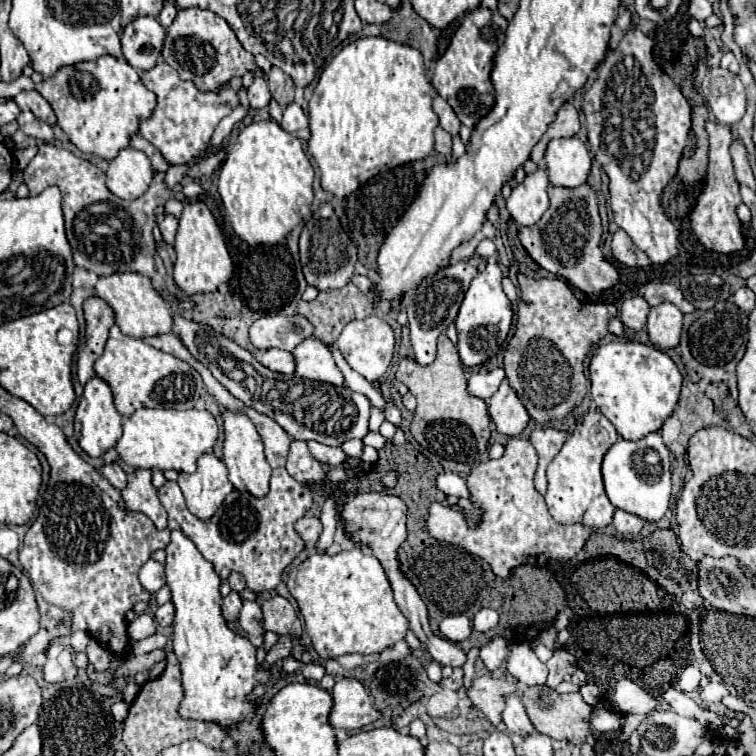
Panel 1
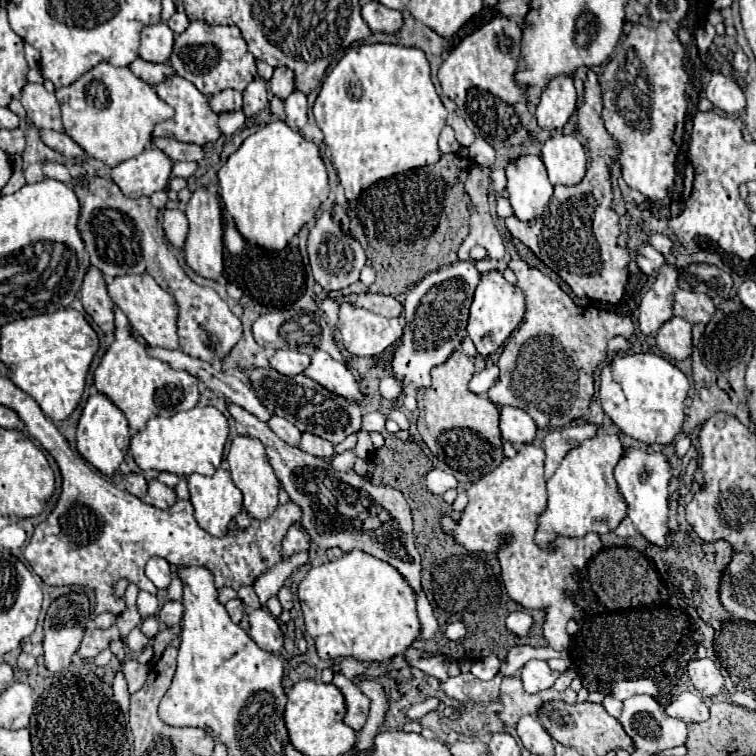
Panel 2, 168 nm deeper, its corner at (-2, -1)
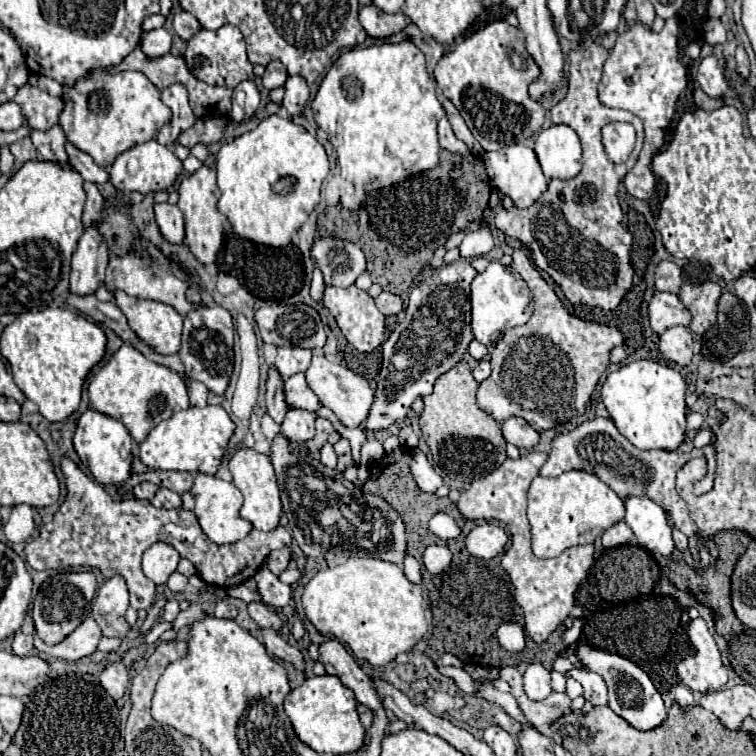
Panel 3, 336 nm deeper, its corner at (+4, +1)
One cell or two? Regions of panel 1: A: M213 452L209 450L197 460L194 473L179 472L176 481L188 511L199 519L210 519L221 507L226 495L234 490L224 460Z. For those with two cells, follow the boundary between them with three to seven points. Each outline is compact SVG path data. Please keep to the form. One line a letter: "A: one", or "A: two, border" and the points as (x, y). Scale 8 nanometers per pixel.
A: one

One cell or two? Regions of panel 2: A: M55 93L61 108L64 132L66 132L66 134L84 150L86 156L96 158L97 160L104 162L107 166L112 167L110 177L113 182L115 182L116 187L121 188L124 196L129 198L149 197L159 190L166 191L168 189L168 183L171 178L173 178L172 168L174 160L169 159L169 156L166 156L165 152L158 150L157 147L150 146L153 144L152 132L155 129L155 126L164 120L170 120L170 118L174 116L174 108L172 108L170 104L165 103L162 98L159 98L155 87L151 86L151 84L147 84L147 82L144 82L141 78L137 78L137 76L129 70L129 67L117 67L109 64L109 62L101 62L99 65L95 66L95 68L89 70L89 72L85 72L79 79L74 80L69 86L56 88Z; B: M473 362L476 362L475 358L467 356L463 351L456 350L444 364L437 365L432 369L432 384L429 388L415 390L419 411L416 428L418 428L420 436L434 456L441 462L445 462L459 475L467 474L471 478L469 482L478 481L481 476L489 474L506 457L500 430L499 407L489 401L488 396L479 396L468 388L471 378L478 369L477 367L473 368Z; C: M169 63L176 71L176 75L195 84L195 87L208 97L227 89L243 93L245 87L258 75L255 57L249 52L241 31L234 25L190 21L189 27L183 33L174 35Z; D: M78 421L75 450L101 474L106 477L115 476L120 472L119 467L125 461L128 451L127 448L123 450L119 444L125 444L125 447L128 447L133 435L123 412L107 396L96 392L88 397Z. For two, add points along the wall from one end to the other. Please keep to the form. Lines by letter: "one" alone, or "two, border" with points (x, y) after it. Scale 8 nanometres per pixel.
A: two, border (149, 147), (130, 157), (112, 167)
B: one
C: one
D: one

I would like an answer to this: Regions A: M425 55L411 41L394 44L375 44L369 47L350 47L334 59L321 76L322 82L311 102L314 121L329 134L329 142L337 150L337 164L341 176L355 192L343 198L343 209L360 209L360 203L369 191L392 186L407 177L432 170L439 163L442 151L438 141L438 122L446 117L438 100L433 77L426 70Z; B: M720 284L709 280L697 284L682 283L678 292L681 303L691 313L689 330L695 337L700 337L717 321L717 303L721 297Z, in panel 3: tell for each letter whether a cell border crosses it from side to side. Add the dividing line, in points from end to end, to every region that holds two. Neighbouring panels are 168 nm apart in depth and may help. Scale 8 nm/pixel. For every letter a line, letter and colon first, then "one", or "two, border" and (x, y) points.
A: one
B: one

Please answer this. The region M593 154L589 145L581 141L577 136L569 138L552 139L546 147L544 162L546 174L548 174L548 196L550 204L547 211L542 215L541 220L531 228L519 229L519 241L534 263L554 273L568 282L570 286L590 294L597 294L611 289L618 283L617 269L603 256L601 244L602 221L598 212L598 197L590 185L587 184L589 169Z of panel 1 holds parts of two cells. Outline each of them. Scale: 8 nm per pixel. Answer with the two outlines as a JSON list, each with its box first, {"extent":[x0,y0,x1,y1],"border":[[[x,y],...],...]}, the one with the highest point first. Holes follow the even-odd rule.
[{"extent":[544,136,593,189],"border":[[[577,136],[552,139],[546,147],[544,162],[550,184],[575,189],[589,176],[593,154]]]},{"extent":[518,182,620,296],"border":[[[587,182],[575,189],[568,189],[568,187],[560,187],[549,183],[548,196],[550,197],[550,204],[547,211],[542,215],[541,220],[531,228],[519,229],[518,239],[529,257],[539,267],[549,271],[549,273],[554,273],[557,277],[561,277],[570,286],[580,289],[587,296],[614,287],[618,283],[620,276],[614,265],[609,263],[606,257],[603,256],[601,250],[602,221],[598,212],[598,197],[592,187]]]}]

